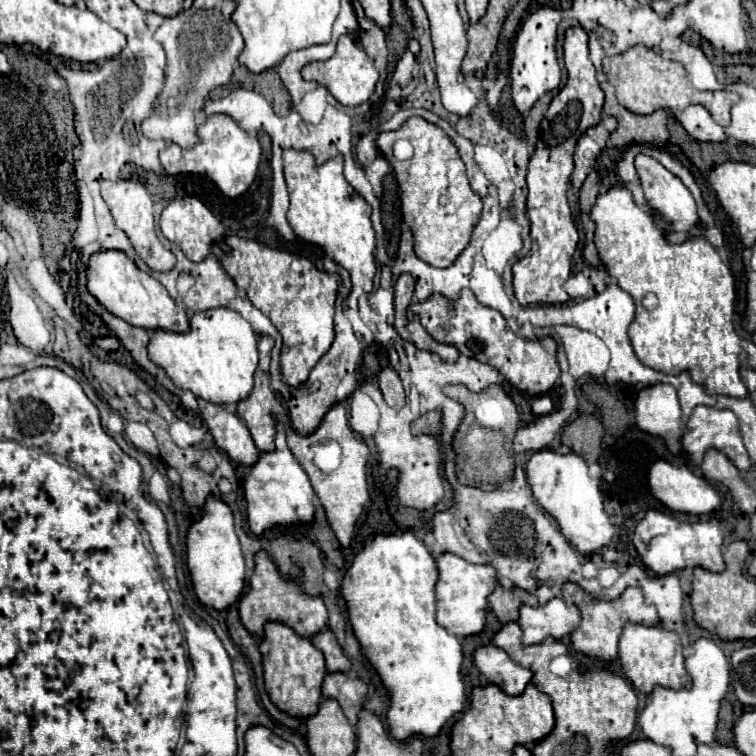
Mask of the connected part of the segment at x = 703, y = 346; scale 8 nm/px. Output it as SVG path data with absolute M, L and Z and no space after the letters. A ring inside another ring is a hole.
M612 187L604 195L596 197L590 211L596 223L596 247L600 251L606 271L618 281L618 287L632 295L636 303L636 317L628 327L628 337L638 359L662 373L682 373L690 371L698 385L704 385L708 377L708 391L728 397L746 397L748 389L740 379L740 359L742 339L736 335L732 325L734 303L736 300L735 280L730 269L722 263L716 249L702 237L690 237L682 245L672 245L664 241L664 233L650 211L642 211L634 205L632 193L626 187ZM646 293L656 293L658 305L648 311L642 307L642 297Z

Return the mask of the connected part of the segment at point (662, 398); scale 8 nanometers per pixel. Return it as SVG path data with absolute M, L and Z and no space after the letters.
M668 383L644 387L636 399L636 425L664 441L680 441L680 403L676 389Z

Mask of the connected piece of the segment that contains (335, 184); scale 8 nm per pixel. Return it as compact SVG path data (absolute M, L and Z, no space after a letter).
M284 151L284 177L290 191L288 223L294 233L314 245L320 245L328 257L340 263L352 281L350 295L360 295L372 289L372 279L376 273L374 249L376 233L370 221L372 207L360 197L354 187L344 179L344 157L338 155L322 165L316 165L310 151Z

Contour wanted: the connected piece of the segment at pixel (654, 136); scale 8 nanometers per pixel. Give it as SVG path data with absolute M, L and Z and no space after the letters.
M600 81L606 103L604 113L618 119L618 129L610 135L610 145L624 147L630 143L650 143L650 145L662 145L668 141L670 133L666 127L666 115L662 109L654 111L652 115L636 115L624 109L614 95L614 89L608 81Z

